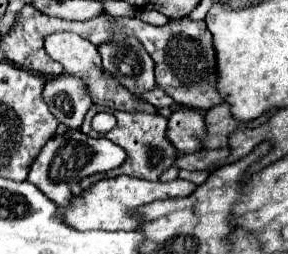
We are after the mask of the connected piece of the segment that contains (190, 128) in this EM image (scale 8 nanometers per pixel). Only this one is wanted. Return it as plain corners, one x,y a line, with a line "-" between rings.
191,109
175,111
169,117
167,137
181,153
201,151
203,141
207,137
203,115
199,111
191,111

